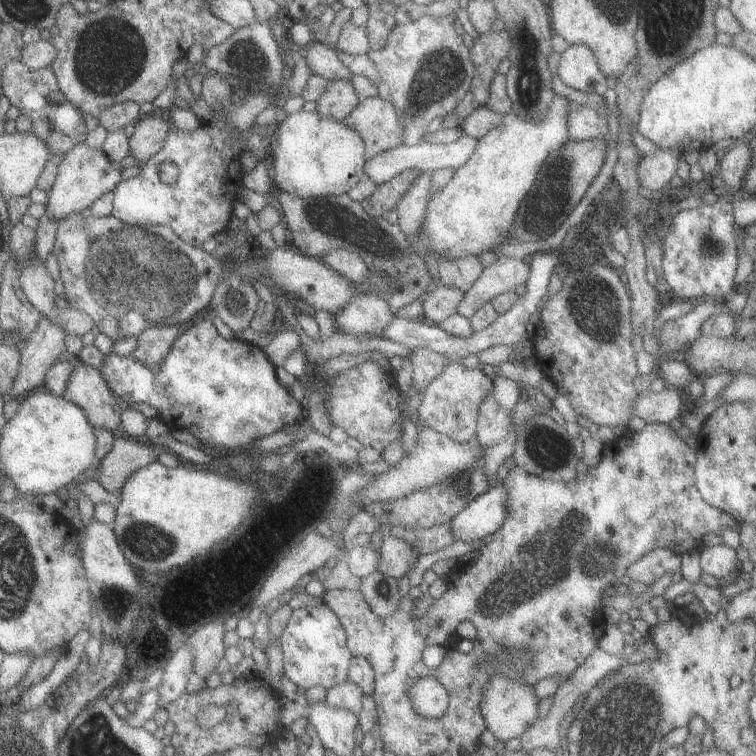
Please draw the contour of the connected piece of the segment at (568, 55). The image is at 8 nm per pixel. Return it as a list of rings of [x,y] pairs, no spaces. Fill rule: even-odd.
[[[583,44],[570,45],[568,50],[561,52],[557,74],[566,86],[588,94],[604,96],[608,88],[595,55]]]

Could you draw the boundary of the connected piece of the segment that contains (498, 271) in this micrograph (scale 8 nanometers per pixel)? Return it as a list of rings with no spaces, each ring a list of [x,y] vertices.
[[[503,254],[500,255],[496,262],[492,262],[490,266],[484,267],[484,272],[474,282],[472,288],[464,293],[458,305],[457,313],[464,316],[464,318],[470,318],[476,310],[484,306],[486,302],[490,302],[495,296],[508,291],[515,291],[518,286],[526,284],[529,272],[530,268],[527,259],[522,260]]]

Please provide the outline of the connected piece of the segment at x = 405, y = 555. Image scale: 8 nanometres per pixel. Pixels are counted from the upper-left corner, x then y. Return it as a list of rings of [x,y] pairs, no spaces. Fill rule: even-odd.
[[[384,534],[377,570],[392,578],[400,579],[412,570],[418,557],[418,550],[414,550],[408,542],[391,534]]]

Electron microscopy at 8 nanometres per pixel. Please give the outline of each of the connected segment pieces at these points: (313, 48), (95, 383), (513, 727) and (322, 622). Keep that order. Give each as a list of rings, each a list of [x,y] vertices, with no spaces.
[[[313,40],[301,49],[302,56],[314,75],[331,80],[352,80],[354,75],[338,58],[336,49],[324,46],[320,41]]]
[[[79,360],[72,366],[72,374],[62,396],[82,408],[92,428],[120,432],[123,413],[120,398],[110,390],[101,371]]]
[[[494,674],[490,682],[484,684],[482,700],[480,700],[480,712],[484,717],[486,728],[492,732],[496,741],[512,740],[519,737],[539,717],[540,700],[534,694],[534,685],[526,686],[513,679],[509,675]]]
[[[307,601],[303,607],[294,609],[276,646],[281,649],[283,655],[283,674],[298,688],[306,690],[319,685],[328,690],[332,686],[342,684],[347,679],[353,656],[346,646],[344,627],[340,624],[336,614],[326,604],[313,606]]]

